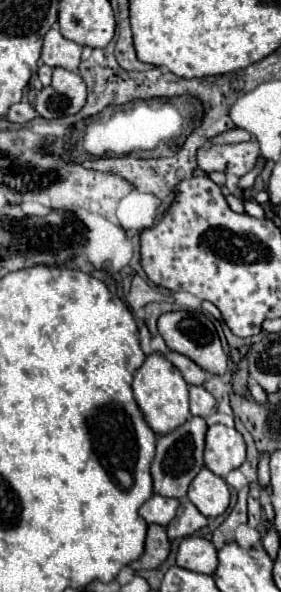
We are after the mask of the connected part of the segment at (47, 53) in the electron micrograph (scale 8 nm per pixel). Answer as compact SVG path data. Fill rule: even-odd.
M52 28L44 36L42 46L42 62L52 68L64 68L64 70L78 70L80 64L82 46L78 46L72 40L66 40L60 30Z

